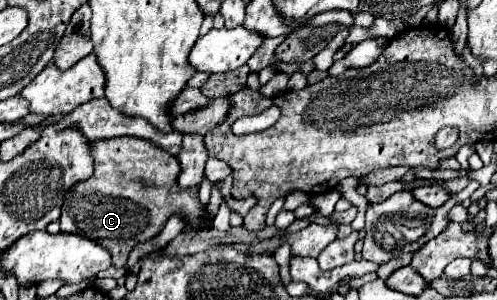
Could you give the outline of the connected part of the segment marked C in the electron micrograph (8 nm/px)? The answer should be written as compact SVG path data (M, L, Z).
M113 137L113 139L97 139L91 141L91 157L93 157L93 175L85 181L75 183L63 199L61 207L61 231L63 233L77 233L93 239L95 243L103 245L113 255L113 265L123 267L127 263L127 257L131 249L137 243L145 243L151 237L155 237L163 225L167 223L169 215L179 213L189 223L197 223L199 219L207 217L205 209L197 203L197 191L199 189L181 189L177 187L177 175L179 175L179 163L173 155L167 151L161 151L157 145L145 141L145 139L133 139L133 137Z

